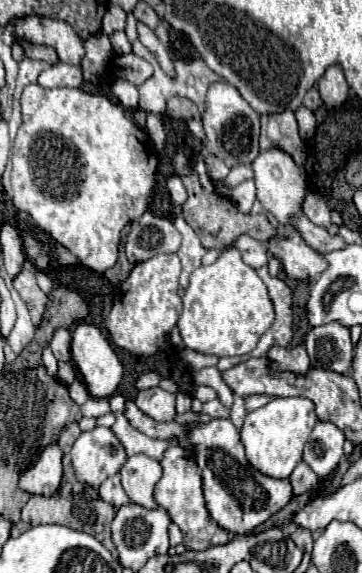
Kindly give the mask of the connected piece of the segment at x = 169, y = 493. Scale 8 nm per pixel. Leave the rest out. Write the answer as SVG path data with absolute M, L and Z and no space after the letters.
M172 444L164 458L160 460L160 466L164 470L162 478L158 480L154 488L154 500L168 510L172 516L172 522L178 524L178 528L184 534L184 546L188 550L206 550L216 544L226 544L230 540L228 532L222 530L208 514L206 504L204 504L204 494L202 494L202 470L196 466L196 446L180 446Z

